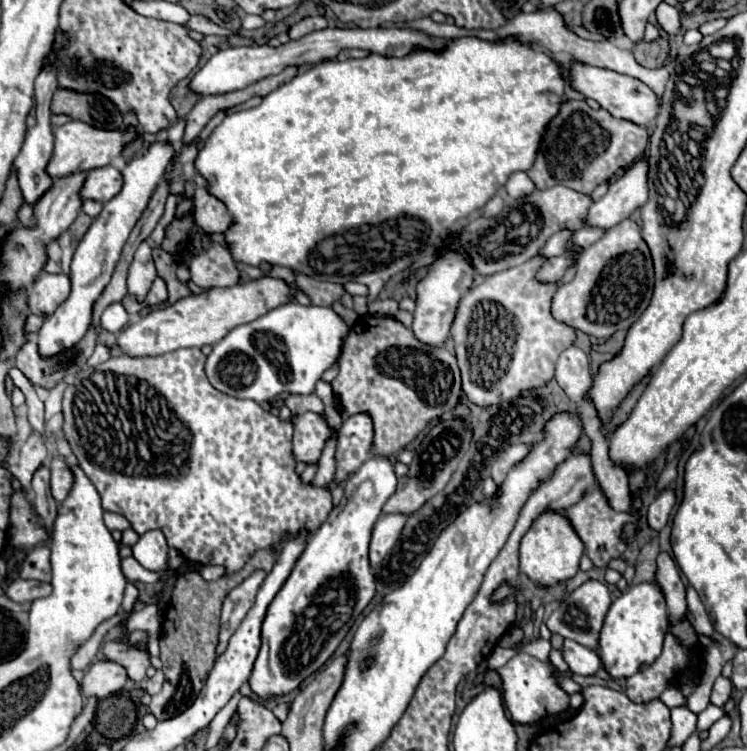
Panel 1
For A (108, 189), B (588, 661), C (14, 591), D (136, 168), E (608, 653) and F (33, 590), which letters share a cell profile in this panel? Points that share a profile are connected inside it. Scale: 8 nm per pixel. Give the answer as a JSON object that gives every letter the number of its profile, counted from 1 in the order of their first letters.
{"A":1,"B":2,"C":3,"D":4,"E":5,"F":3}

